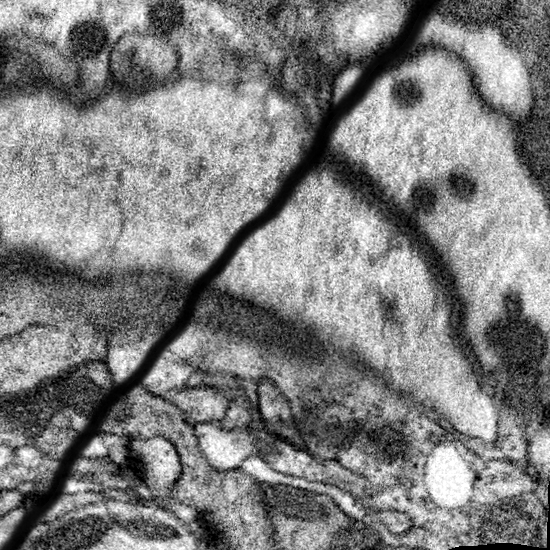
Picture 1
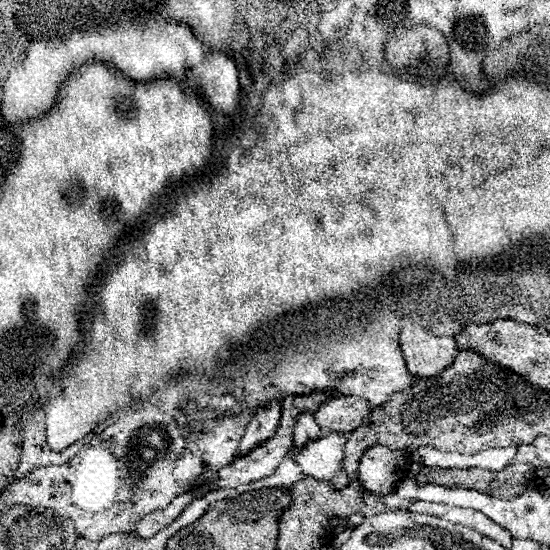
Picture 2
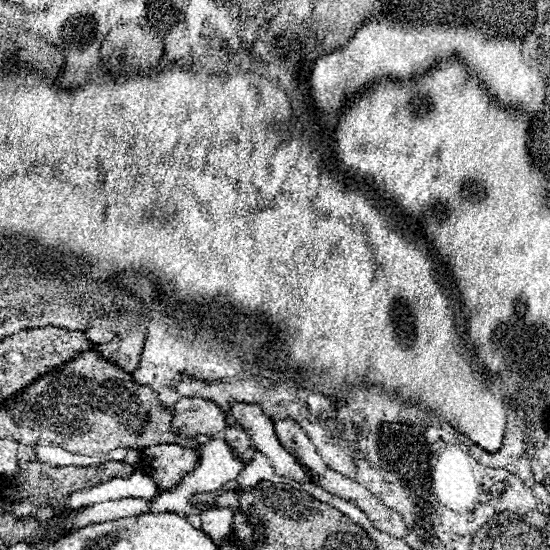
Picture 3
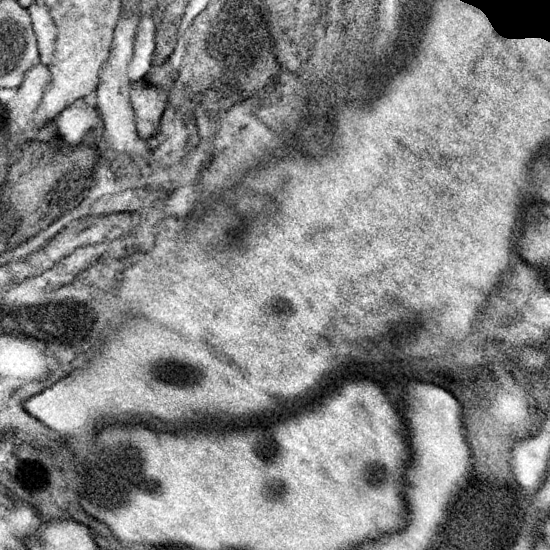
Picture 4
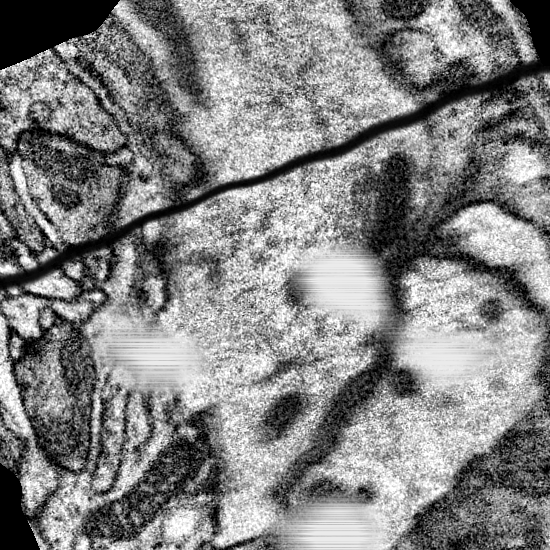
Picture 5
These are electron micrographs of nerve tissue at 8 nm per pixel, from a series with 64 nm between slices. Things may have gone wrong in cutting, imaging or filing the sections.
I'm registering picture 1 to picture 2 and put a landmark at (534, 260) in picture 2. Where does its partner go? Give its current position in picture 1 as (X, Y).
(31, 271)

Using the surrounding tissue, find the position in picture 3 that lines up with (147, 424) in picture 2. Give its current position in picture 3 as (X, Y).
(402, 424)

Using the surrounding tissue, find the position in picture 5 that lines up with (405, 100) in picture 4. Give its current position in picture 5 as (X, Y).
(220, 73)

